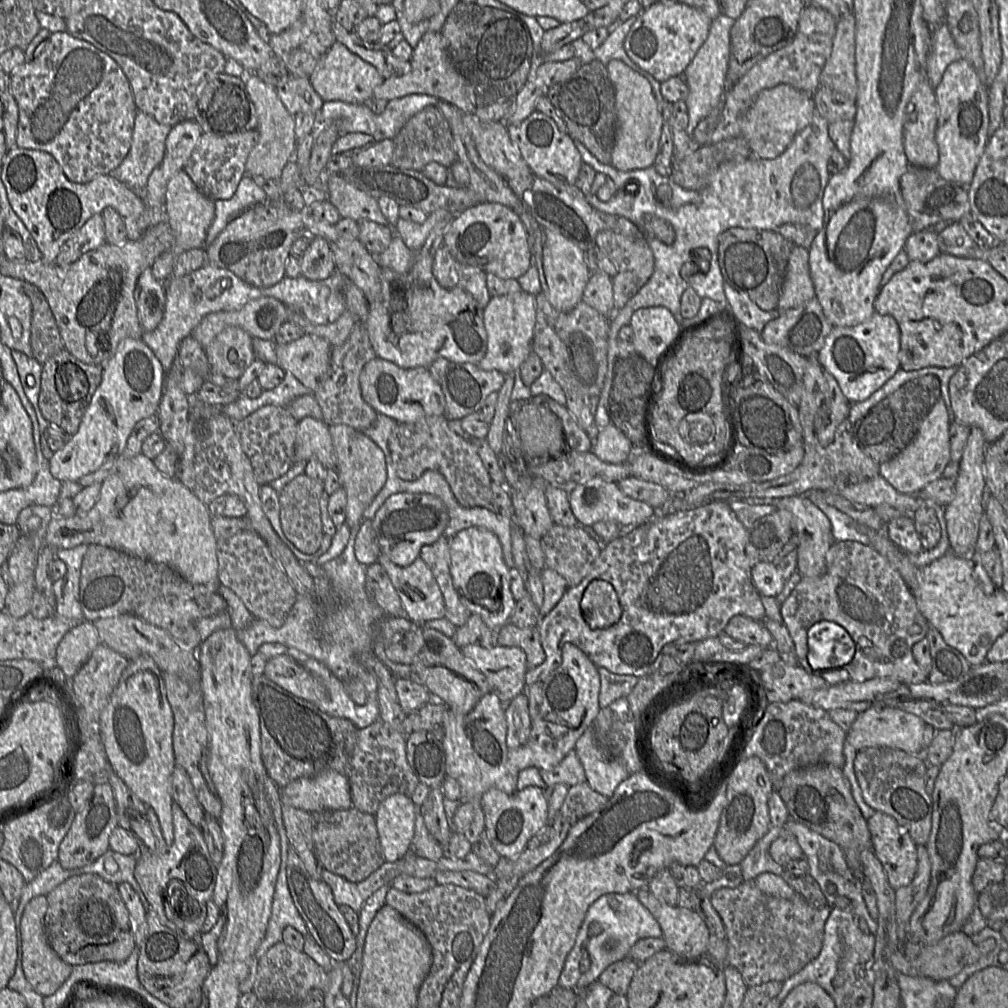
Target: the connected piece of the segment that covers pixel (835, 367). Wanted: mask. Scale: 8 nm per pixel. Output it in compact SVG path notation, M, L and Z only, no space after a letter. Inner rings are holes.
M874 312L866 321L852 327L833 327L817 353L821 366L838 381L845 397L853 403L867 399L901 367L900 329L891 315Z

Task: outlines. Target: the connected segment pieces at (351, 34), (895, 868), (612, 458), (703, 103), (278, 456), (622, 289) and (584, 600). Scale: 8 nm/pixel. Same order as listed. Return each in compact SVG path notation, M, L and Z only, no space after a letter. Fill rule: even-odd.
M334 20L332 31L336 42L345 45L365 63L375 67L384 79L405 75L411 69L410 60L395 57L387 46L363 40L354 30L346 31Z
M876 811L867 819L872 851L882 864L890 886L897 890L913 880L917 870L917 845L897 821Z
M614 424L599 429L596 439L592 440L591 450L600 460L608 463L626 462L630 453L634 455L631 441Z
M723 14L712 21L709 34L683 73L689 93L685 100L688 111L686 133L692 137L699 122L724 102L725 78L730 58L730 31L735 20Z
M263 406L246 418L234 422L234 431L242 450L249 458L256 481L261 485L269 485L287 473L293 465L294 442L298 421L289 411L280 406Z
M601 231L595 238L597 246L616 266L617 273L612 278L614 309L623 308L626 303L646 284L654 270L653 253L646 238L632 239L621 234Z
M600 579L588 584L580 601L580 609L591 629L605 629L614 625L622 613L613 586Z

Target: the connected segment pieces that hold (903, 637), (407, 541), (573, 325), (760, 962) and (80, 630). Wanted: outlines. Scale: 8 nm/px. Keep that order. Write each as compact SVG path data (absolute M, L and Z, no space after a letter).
M851 540L834 541L826 554L826 573L821 577L802 577L781 604L780 613L793 640L798 666L807 673L821 676L824 672L814 671L808 663L808 630L817 622L829 621L843 627L855 644L852 660L841 668L849 673L851 681L864 682L873 678L890 678L912 684L926 681L927 675L915 661L912 648L926 637L928 621L919 611L912 591L899 572L870 545Z
M396 493L391 495L378 509L371 520L381 550L398 566L409 566L423 546L434 543L444 535L449 514L443 501L431 494Z
M541 292L535 297L536 322L532 340L532 351L536 353L553 378L562 387L566 396L566 407L578 425L586 430L594 423L594 416L607 372L607 344L609 319L585 302L580 301L572 310L560 312L554 309Z
M753 880L743 881L736 888L720 888L710 896L713 908L719 914L727 938L726 964L735 967L747 987L769 981L784 982L819 955L824 937L825 923L830 914L828 906L811 907L797 892L791 899L784 899L762 892Z
M82 621L70 629L58 644L57 667L67 678L73 678L101 643L92 621Z

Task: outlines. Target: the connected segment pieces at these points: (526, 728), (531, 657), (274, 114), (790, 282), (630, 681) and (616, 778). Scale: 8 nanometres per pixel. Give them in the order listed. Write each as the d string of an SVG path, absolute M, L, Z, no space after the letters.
M525 692L516 696L504 708L504 713L507 725L506 746L508 750L513 750L527 742L532 727Z
M507 622L496 632L495 643L500 646L521 648L526 654L528 670L539 666L545 660L538 626L518 628L512 623Z
M255 74L242 76L247 93L254 104L258 118L257 131L259 140L248 155L245 172L248 176L262 176L265 179L278 181L284 167L295 156L297 139L295 137L295 122L292 115L286 110L275 87L266 84Z
M794 246L789 255L776 310L778 313L785 312L813 297L815 297L815 288L810 276L809 249Z
M597 667L600 677L599 707L607 707L615 700L627 697L639 678L633 675L614 674L603 667Z
M592 727L582 733L573 750L583 766L586 783L607 798L629 776L625 767L598 744Z

